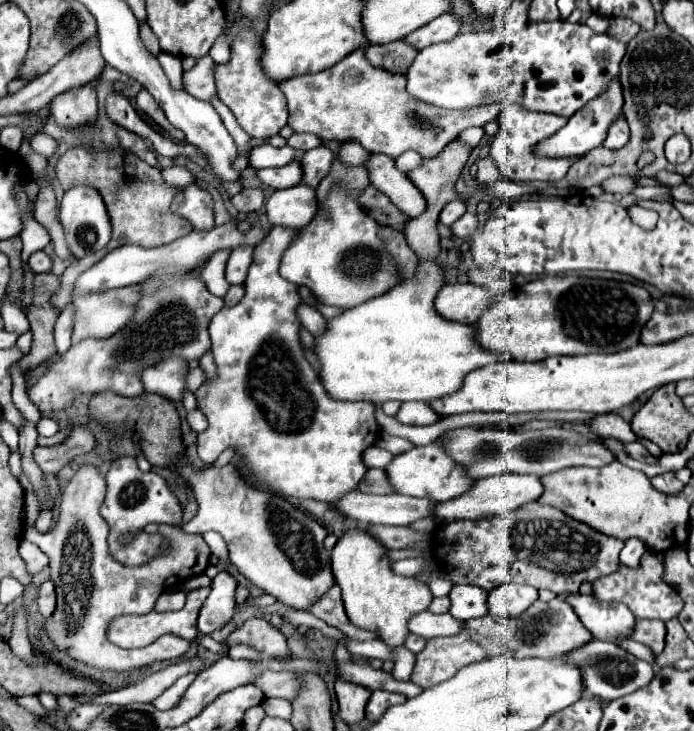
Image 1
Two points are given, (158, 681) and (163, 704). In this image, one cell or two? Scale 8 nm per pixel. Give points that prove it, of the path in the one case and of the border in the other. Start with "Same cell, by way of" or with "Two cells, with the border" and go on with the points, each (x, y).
Two cells, with the border (152, 703), (166, 688), (172, 686), (178, 678), (189, 673), (196, 674)

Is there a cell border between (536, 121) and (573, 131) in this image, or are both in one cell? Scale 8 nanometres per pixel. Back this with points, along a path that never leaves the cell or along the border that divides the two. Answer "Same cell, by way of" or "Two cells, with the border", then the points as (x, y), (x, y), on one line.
Two cells, with the border (569, 119), (566, 126), (544, 141), (538, 142), (534, 149)

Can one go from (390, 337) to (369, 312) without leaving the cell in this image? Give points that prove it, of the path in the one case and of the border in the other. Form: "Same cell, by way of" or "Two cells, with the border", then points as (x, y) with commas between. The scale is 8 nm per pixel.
Same cell, by way of (394, 326)

